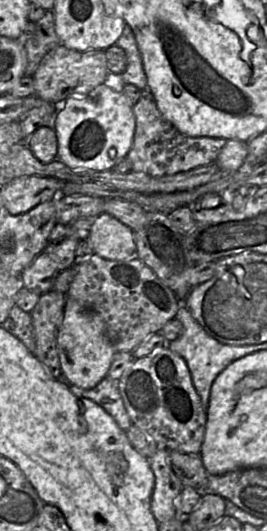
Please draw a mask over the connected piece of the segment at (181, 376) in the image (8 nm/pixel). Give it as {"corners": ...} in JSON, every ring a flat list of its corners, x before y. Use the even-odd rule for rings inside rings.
{"corners":[[167,347,135,359,117,380,125,409,136,427,151,436,158,447,199,454,206,428,206,412,183,357]]}

